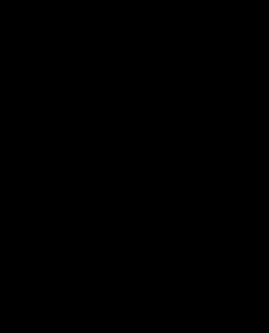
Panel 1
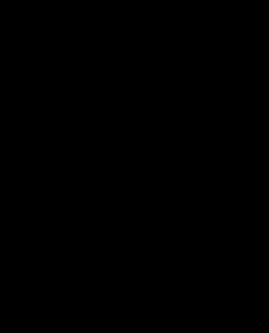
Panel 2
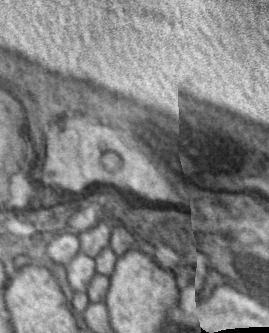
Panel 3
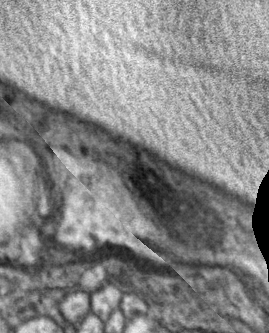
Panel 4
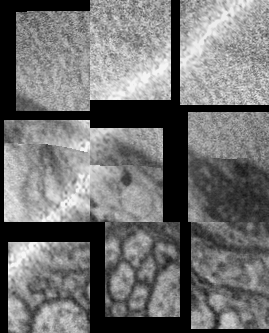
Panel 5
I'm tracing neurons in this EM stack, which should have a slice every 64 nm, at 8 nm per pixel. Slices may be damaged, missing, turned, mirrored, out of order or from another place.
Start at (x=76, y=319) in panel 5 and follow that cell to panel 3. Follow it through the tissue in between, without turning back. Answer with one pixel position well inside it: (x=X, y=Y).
(x=39, y=309)

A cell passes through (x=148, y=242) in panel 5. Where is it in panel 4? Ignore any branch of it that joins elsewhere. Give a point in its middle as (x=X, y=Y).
(x=108, y=298)

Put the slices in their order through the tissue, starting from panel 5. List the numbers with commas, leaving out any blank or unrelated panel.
5, 4, 3

